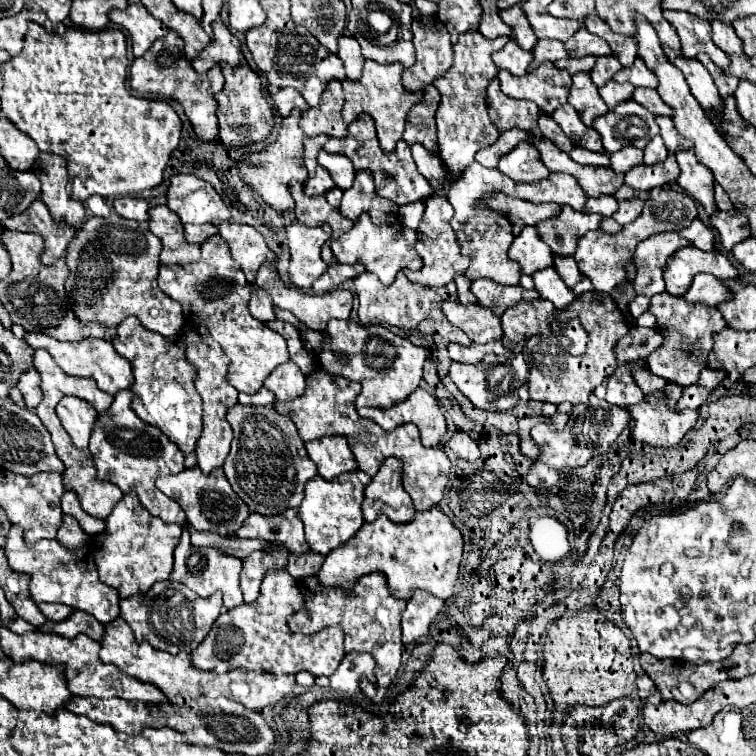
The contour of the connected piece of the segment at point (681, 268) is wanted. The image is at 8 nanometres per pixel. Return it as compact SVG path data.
M694 246L678 250L670 260L666 268L666 290L672 296L684 296L688 292L688 286L692 284L692 278L700 272L714 274L720 280L736 280L738 268L718 250L714 252L702 252Z

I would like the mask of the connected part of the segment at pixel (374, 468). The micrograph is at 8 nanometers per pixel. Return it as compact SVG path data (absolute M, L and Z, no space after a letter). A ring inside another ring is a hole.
M320 368L314 372L306 374L306 390L302 396L290 400L290 402L280 402L274 400L272 406L276 408L278 414L288 416L296 428L298 434L304 442L316 440L320 436L344 436L348 440L350 450L354 452L354 460L358 462L358 470L374 476L380 468L380 460L388 456L396 456L404 462L404 488L408 496L412 498L412 504L416 510L428 510L434 508L442 496L444 488L448 482L448 472L450 472L450 460L444 454L444 450L436 448L426 448L420 442L420 432L414 424L402 424L392 432L382 430L376 422L358 416L354 400L360 394L360 384L352 382L344 376L328 374Z

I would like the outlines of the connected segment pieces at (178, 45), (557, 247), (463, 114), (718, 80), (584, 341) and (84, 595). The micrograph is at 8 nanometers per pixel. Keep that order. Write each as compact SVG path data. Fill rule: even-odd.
M172 30L168 36L158 38L142 58L136 58L130 68L130 88L140 94L154 94L166 100L176 100L182 104L188 116L196 140L218 142L218 122L216 122L216 94L224 88L224 76L220 66L214 66L206 74L198 74L184 58L184 42Z
M564 206L558 218L544 220L538 224L540 238L552 248L558 256L574 256L576 242L588 232L598 230L602 224L600 214L582 214Z
M464 32L460 34L458 42L454 44L454 64L448 70L446 76L438 78L434 86L438 88L442 102L436 112L436 124L438 124L438 148L440 158L444 166L448 168L452 178L458 178L464 168L468 168L474 162L474 154L480 148L486 148L498 140L498 130L492 126L492 120L488 116L488 96L486 88L492 78L496 78L498 68L492 62L492 52L504 48L504 44L510 38L496 38L488 40L480 32Z
M698 54L696 58L710 70L710 74L712 74L712 78L714 78L714 84L718 86L718 92L720 92L722 98L726 98L728 94L734 94L734 92L736 92L736 86L738 86L738 78L736 78L736 76L722 72L706 54Z
M578 326L578 330L574 328L574 338L570 338L572 340L572 348L570 348L570 352L572 354L584 354L586 352L586 346L588 346L588 334L584 334L584 330Z
M12 526L12 530L8 532L4 550L8 556L10 568L30 576L30 596L36 604L60 602L60 604L72 606L74 610L88 612L98 622L104 622L104 624L118 618L120 598L116 590L112 590L110 586L104 586L98 580L94 558L86 546L78 550L66 550L58 540L42 540L36 546L26 546L20 526Z

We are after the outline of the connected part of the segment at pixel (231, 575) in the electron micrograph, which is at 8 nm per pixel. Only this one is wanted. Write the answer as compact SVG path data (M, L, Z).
M184 532L180 538L180 544L174 550L174 570L170 574L170 580L176 580L176 582L188 586L202 598L208 598L210 594L220 590L224 594L224 606L234 608L234 606L242 604L240 570L242 570L242 560L238 560L234 556L226 556L214 548L194 548L190 544L188 532Z

